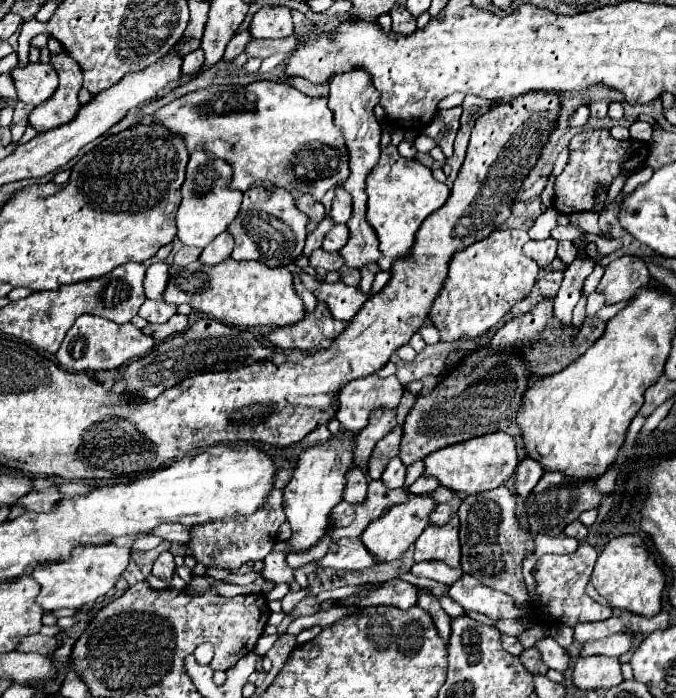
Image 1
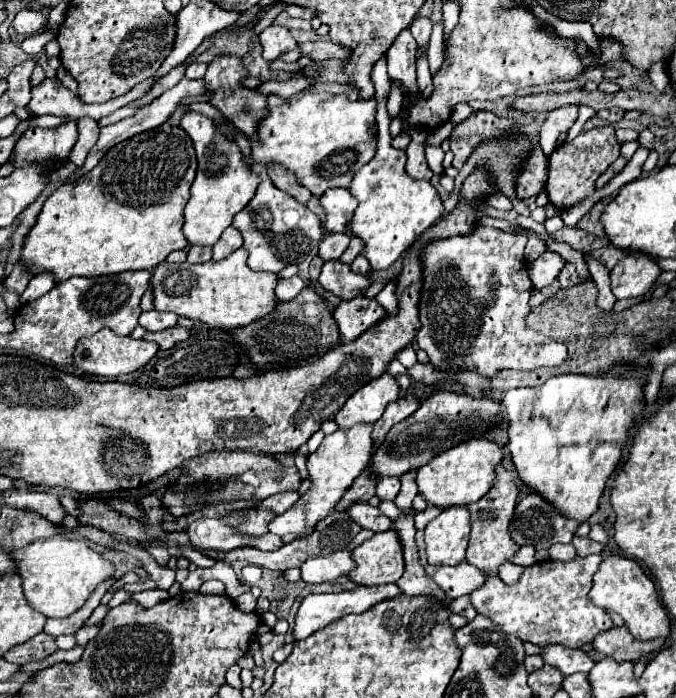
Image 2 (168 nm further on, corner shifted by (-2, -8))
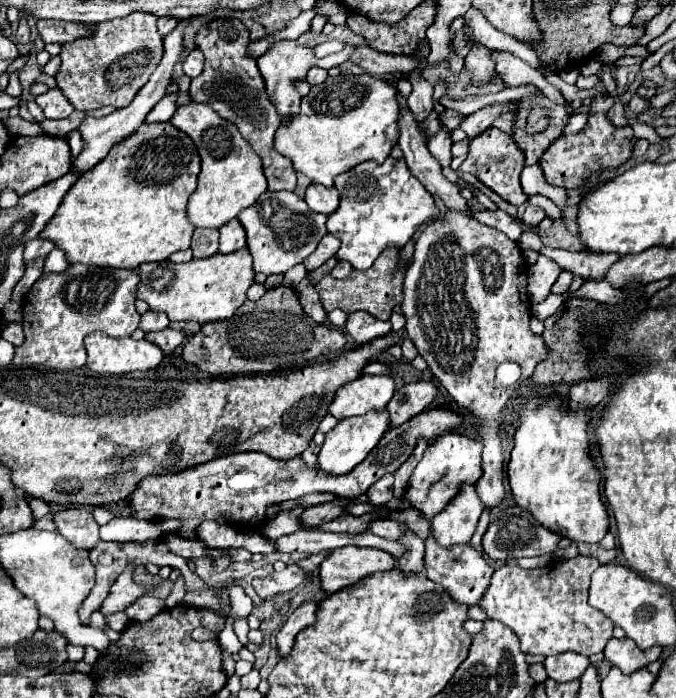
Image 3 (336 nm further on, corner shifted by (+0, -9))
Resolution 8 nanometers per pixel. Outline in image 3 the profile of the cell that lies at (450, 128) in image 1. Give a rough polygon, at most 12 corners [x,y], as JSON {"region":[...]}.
{"region":[[488,128],[470,140],[460,172],[506,202],[528,200],[524,154],[512,136]]}

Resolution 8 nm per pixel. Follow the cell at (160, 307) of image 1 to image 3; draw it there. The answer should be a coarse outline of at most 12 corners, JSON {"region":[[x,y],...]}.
{"region":[[148,310],[142,314],[140,328],[144,332],[164,330],[168,316]]}

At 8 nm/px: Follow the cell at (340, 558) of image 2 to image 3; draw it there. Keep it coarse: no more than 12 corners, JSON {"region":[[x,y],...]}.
{"region":[[296,564],[252,580],[262,600],[298,588],[306,572]]}

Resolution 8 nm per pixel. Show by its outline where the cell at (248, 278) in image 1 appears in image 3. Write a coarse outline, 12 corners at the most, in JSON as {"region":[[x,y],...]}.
{"region":[[248,248],[140,264],[136,298],[170,320],[232,318]]}

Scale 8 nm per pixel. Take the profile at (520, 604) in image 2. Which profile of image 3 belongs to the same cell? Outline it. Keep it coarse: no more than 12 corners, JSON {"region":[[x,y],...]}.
{"region":[[592,556],[494,572],[480,608],[524,654],[598,654]]}

